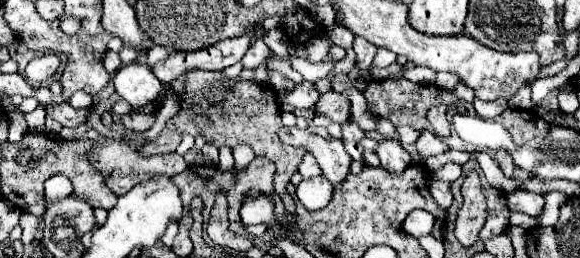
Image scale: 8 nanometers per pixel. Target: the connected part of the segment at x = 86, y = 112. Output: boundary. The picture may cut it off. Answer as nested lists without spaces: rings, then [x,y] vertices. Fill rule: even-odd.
[[[68,102],[60,104],[60,106],[48,106],[48,116],[52,116],[54,120],[58,120],[62,126],[68,128],[78,128],[80,124],[84,124],[90,116],[92,108],[82,108],[82,110],[74,110]]]

